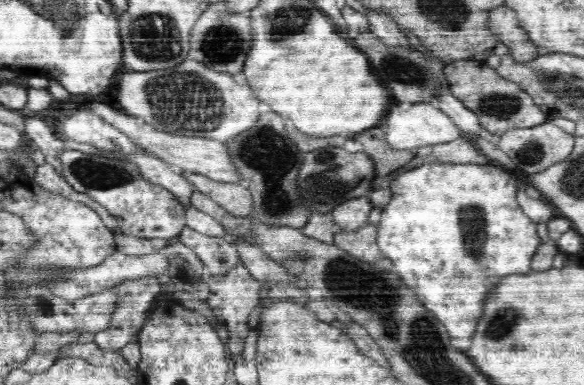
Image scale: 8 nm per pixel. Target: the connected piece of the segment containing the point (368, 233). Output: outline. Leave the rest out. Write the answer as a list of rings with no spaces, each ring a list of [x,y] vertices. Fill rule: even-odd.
[[[364,223],[357,229],[339,230],[333,238],[333,243],[345,249],[350,255],[368,263],[373,263],[383,256],[377,245],[377,225]]]

